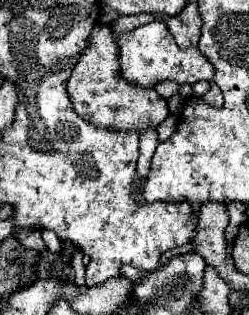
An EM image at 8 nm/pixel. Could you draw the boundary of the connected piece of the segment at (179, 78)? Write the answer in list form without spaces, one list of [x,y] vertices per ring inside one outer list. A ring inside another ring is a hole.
[[[155,19],[143,27],[139,27],[135,33],[115,35],[115,37],[117,37],[119,49],[121,49],[121,71],[129,81],[133,81],[137,85],[153,87],[157,81],[165,81],[165,79],[193,85],[201,79],[205,79],[205,81],[213,79],[213,67],[201,55],[201,51],[197,47],[179,49],[163,21]]]

